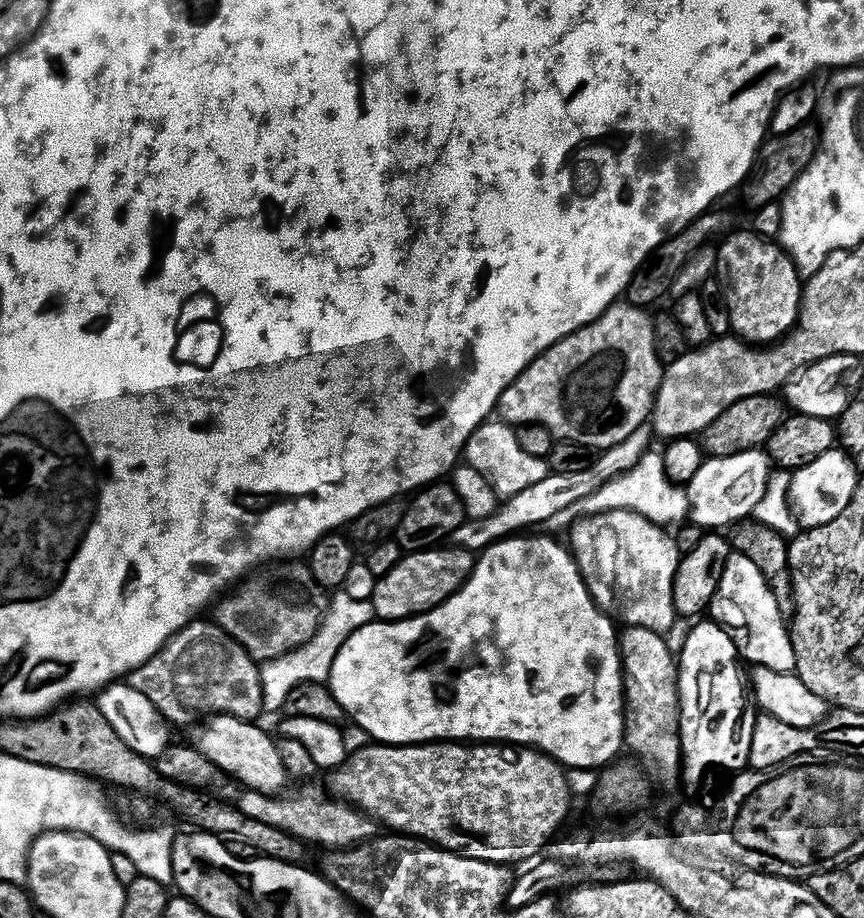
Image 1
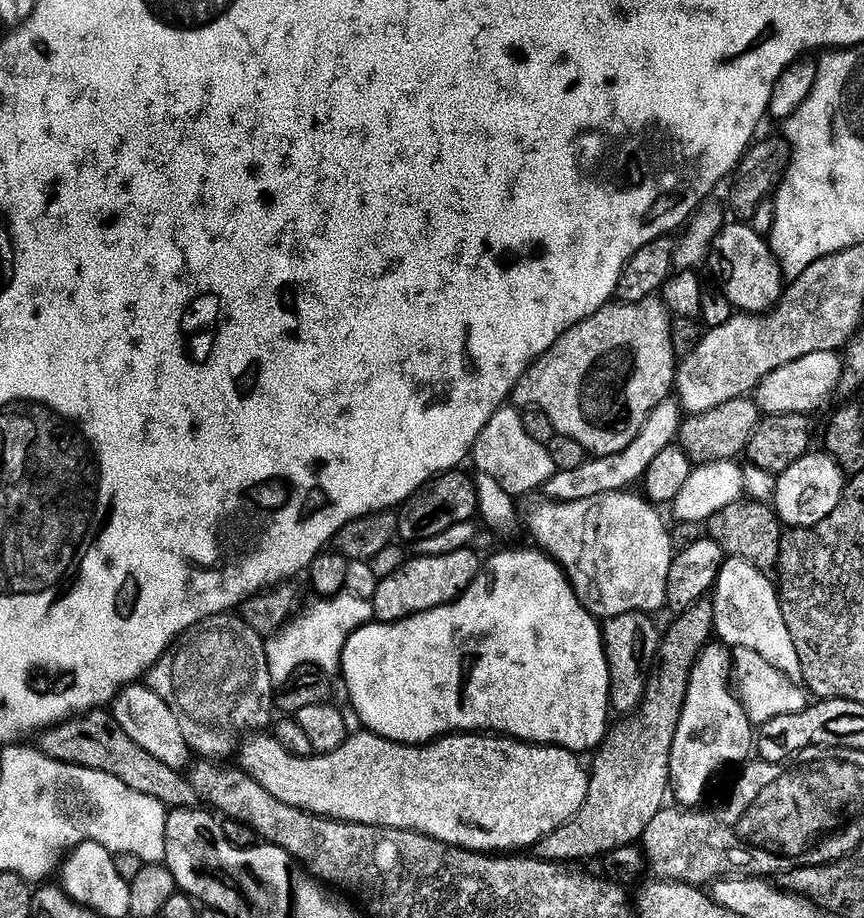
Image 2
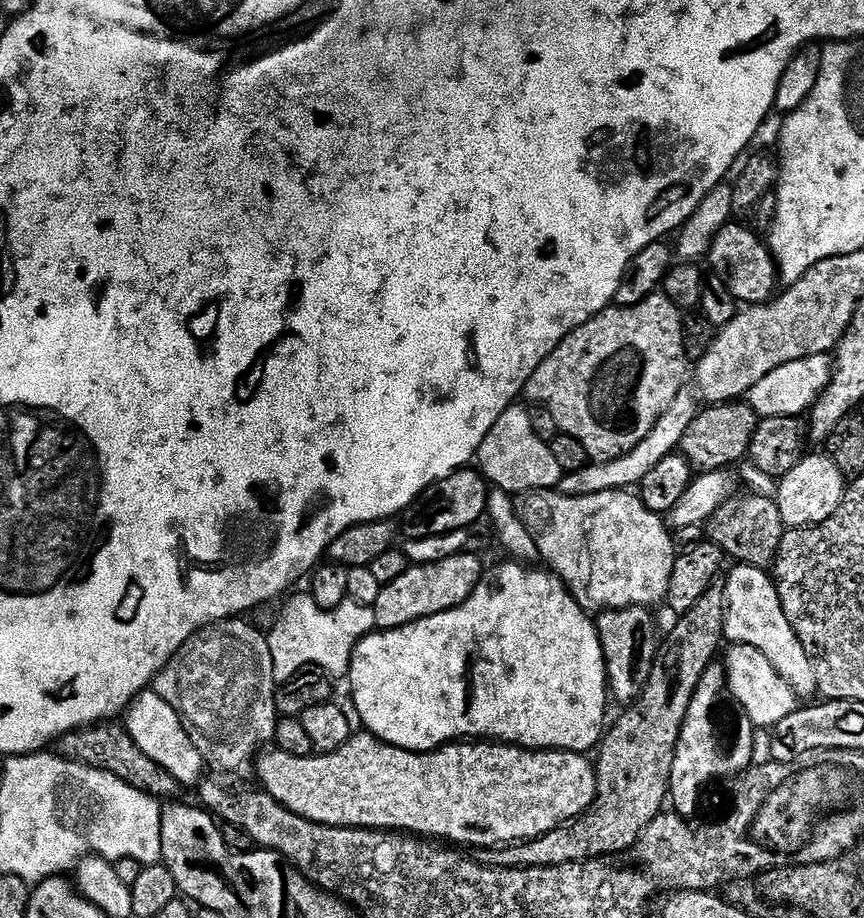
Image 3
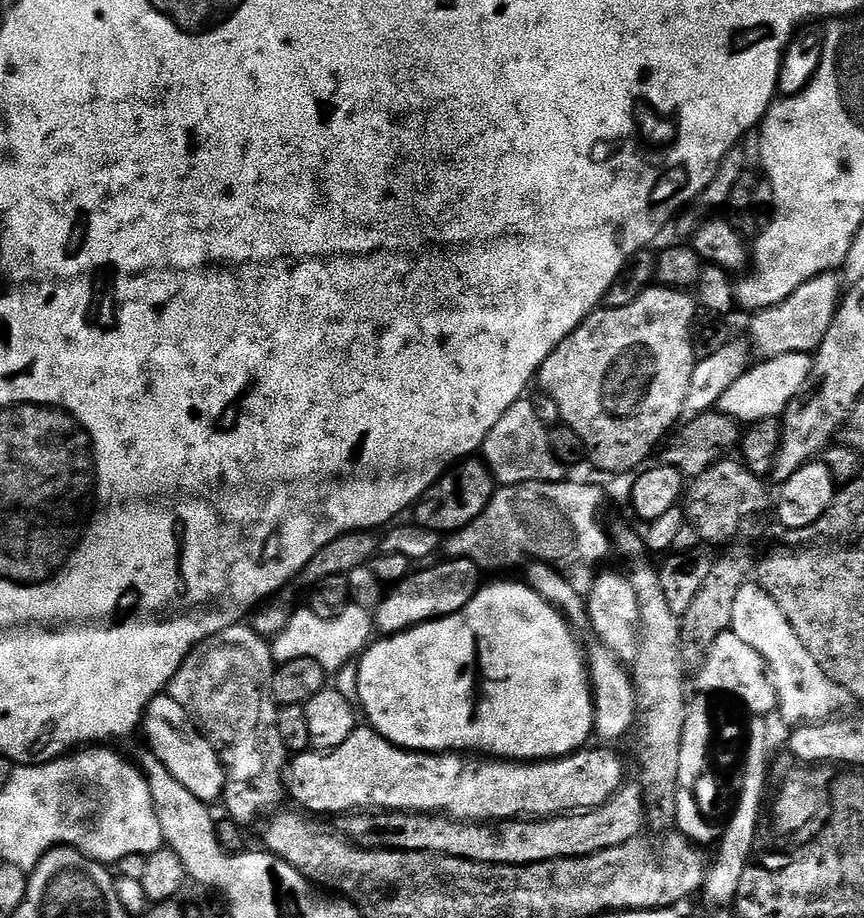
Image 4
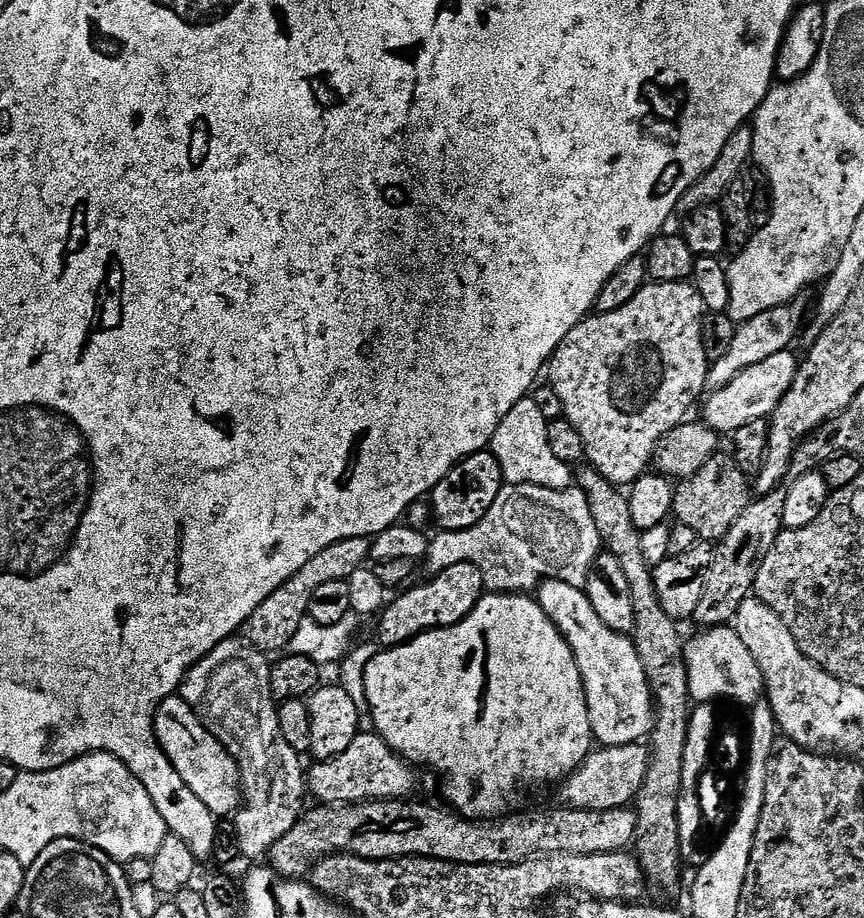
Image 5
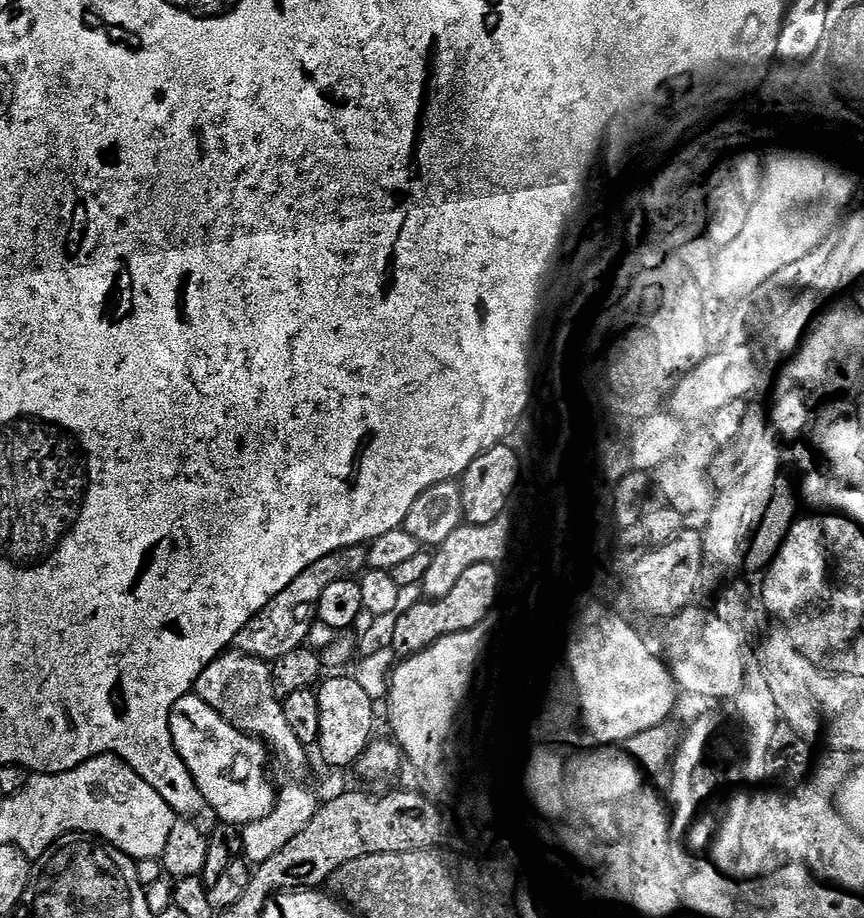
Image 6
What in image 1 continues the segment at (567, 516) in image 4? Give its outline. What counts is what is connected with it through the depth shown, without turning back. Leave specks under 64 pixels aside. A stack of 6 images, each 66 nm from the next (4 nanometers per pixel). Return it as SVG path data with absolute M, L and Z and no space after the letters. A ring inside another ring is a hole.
M610 511L602 513L593 513L580 518L571 534L570 543L571 549L578 555L577 564L581 569L581 576L584 579L584 583L588 587L593 600L600 610L607 615L615 616L623 621L622 624L626 626L645 627L654 631L657 634L665 635L667 631L673 626L674 622L677 621L676 609L673 606L673 584L674 578L677 576L677 568L680 565L682 559L682 553L677 547L675 539L670 535L666 535L667 532L661 525L650 522L644 515L640 515L637 512L632 511Z

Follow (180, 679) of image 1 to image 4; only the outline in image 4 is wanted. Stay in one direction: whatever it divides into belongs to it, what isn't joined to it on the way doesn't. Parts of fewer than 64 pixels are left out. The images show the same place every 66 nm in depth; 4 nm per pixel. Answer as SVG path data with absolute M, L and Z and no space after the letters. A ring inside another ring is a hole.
M241 622L196 645L166 689L167 695L172 696L182 710L186 710L193 724L213 744L223 749L221 760L225 768L225 781L222 802L226 804L227 817L242 828L248 828L260 814L269 815L275 811L286 798L286 771L290 753L278 731L279 709L272 699L273 671L271 643L257 635L247 623Z

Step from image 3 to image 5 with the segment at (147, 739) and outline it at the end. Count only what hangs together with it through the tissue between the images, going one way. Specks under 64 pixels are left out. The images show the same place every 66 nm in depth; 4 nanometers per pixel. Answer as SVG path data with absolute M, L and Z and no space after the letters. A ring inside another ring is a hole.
M179 694L166 698L156 711L156 737L174 770L182 776L182 782L218 818L228 818L242 804L240 765L237 757L223 748L221 741L210 731L207 724L192 711Z

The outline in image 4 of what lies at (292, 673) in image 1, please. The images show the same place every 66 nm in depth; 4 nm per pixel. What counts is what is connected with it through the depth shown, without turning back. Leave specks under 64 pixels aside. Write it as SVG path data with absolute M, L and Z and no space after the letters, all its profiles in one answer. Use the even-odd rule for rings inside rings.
M350 602L343 608L342 614L332 619L319 618L306 606L300 608L289 615L286 627L271 643L273 661L279 665L288 661L312 659L322 665L326 672L334 674L334 671L344 667L352 658L354 660L361 655L371 643L374 618L369 609L367 612L359 603Z

